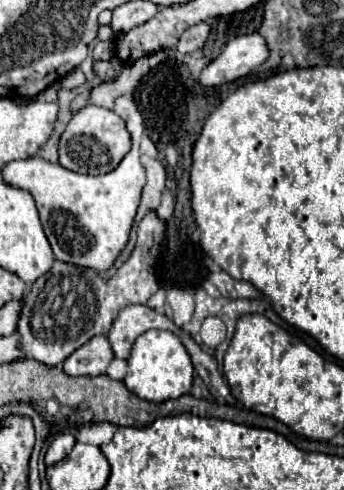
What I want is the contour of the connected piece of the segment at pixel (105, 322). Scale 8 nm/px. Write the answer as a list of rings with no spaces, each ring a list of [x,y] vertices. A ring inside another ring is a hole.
[[[148,211],[138,223],[138,239],[132,255],[110,279],[104,279],[94,269],[80,269],[78,265],[54,261],[52,269],[44,273],[24,297],[24,307],[18,321],[24,357],[36,359],[50,367],[60,365],[88,339],[108,333],[120,309],[130,303],[146,303],[160,287],[156,281],[156,259],[164,237],[166,221],[162,221],[156,211]]]

